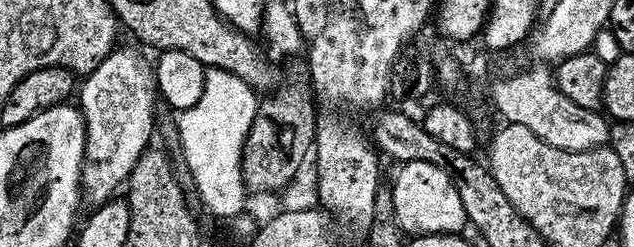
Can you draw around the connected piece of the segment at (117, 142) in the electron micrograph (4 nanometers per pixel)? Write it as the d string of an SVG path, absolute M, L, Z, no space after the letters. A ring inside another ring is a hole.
M120 48L108 53L96 70L85 73L83 80L86 81L83 84L81 81L76 92L82 120L86 124L86 158L80 188L85 199L87 196L91 205L97 206L106 203L117 193L114 191L118 187L121 189L129 181L130 171L151 143L150 135L155 135L155 73L150 64L142 61L140 53Z

